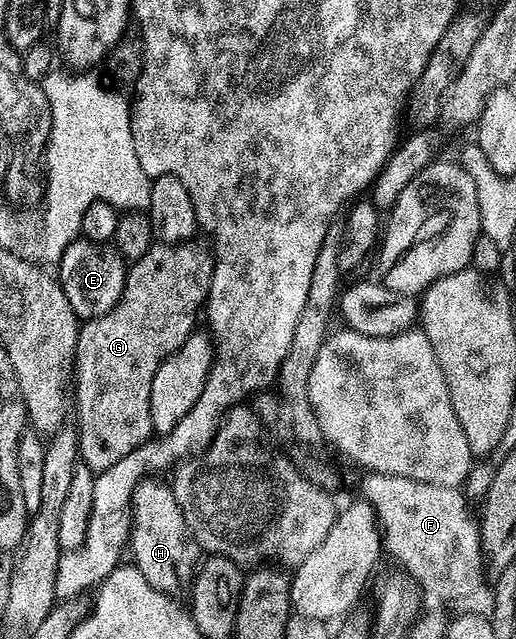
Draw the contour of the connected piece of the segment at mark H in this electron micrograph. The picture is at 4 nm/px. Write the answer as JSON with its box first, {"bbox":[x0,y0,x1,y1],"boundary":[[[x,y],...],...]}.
{"bbox":[129,476,201,596],"boundary":[[[148,476],[137,484],[131,497],[131,540],[129,554],[132,554],[133,564],[149,580],[153,588],[172,596],[178,595],[178,590],[190,587],[196,569],[201,561],[201,547],[185,524],[185,516],[173,496],[170,485],[166,481],[155,482],[154,477]]]}

